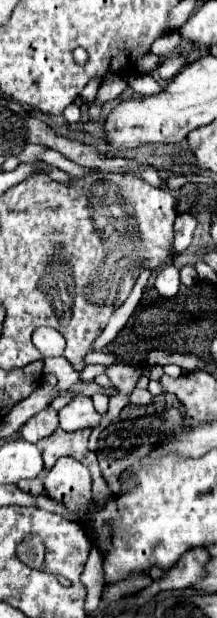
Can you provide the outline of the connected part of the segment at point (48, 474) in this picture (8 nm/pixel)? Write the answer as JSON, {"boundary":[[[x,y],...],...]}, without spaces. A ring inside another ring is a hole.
{"boundary":[[[58,458],[52,470],[44,470],[40,478],[46,494],[54,500],[64,500],[70,510],[78,510],[92,500],[90,472],[74,458]]]}

